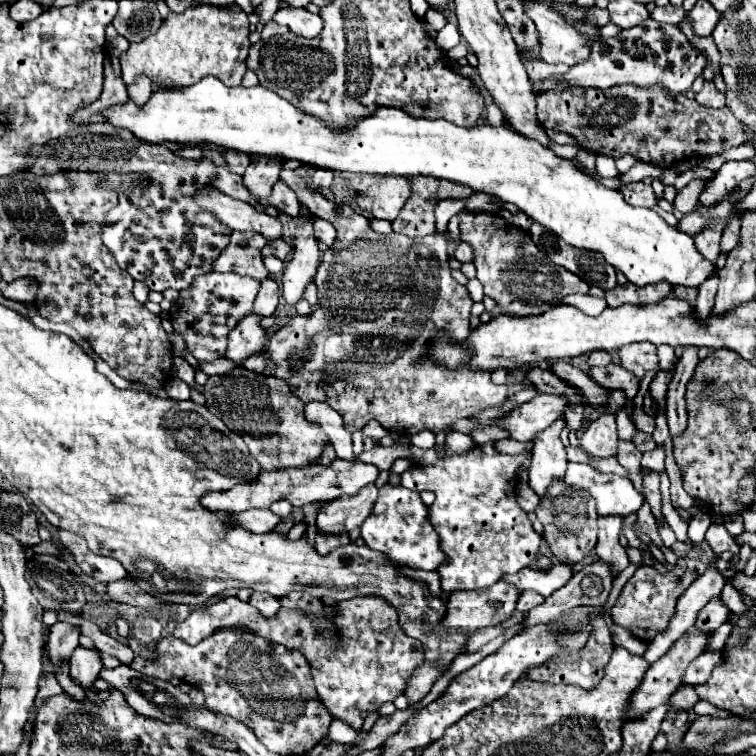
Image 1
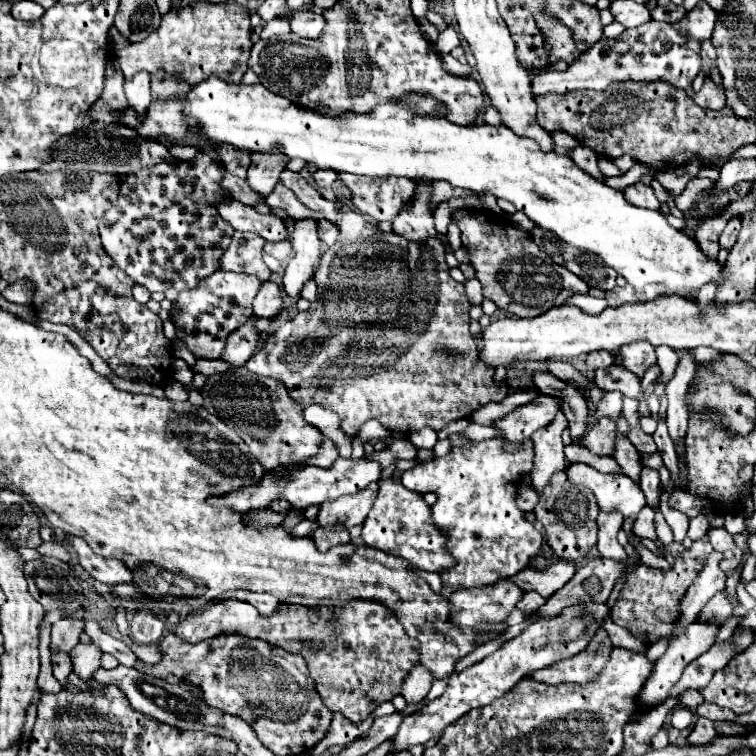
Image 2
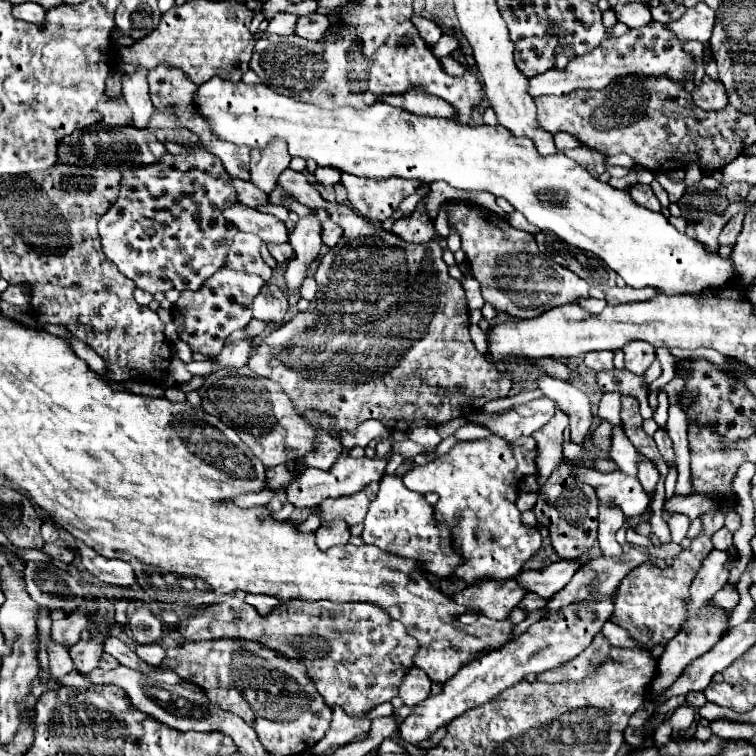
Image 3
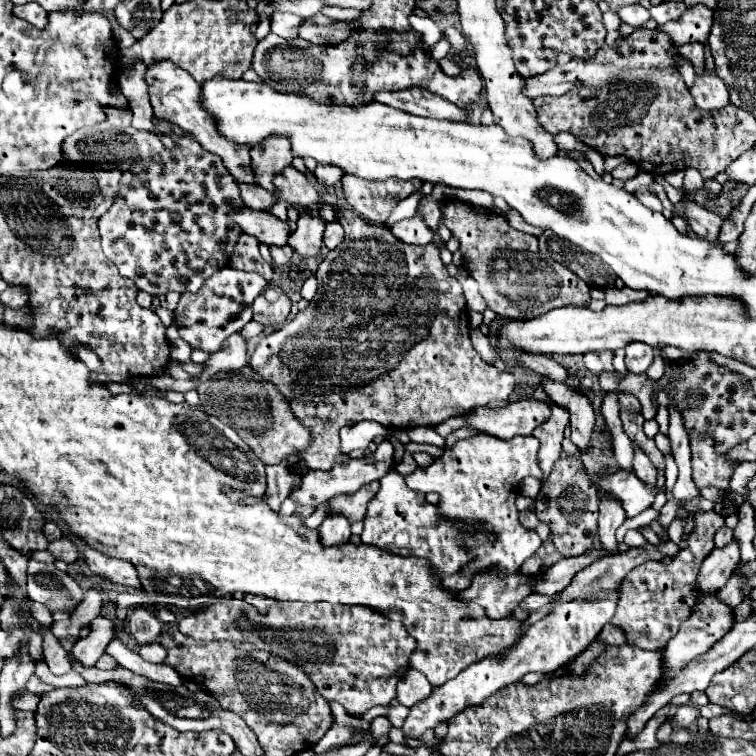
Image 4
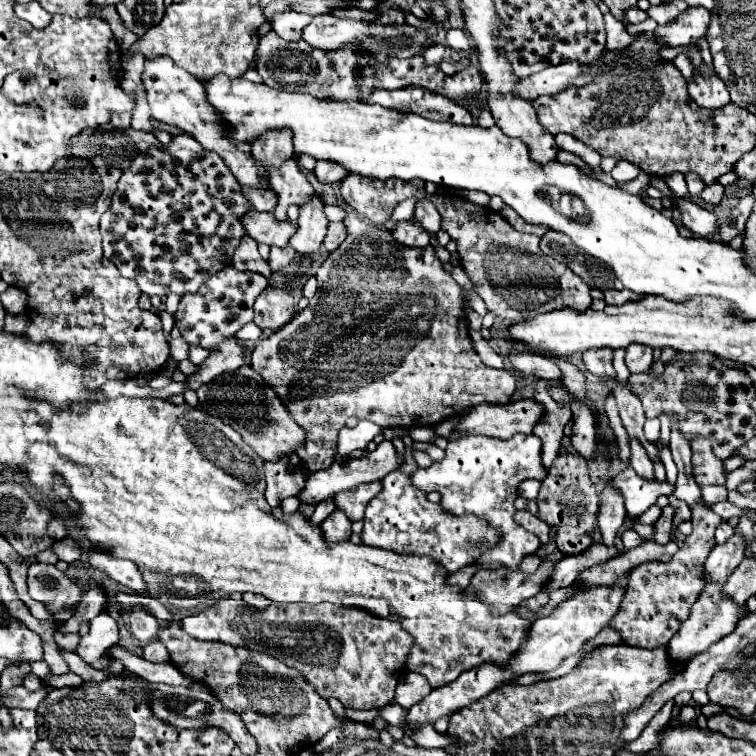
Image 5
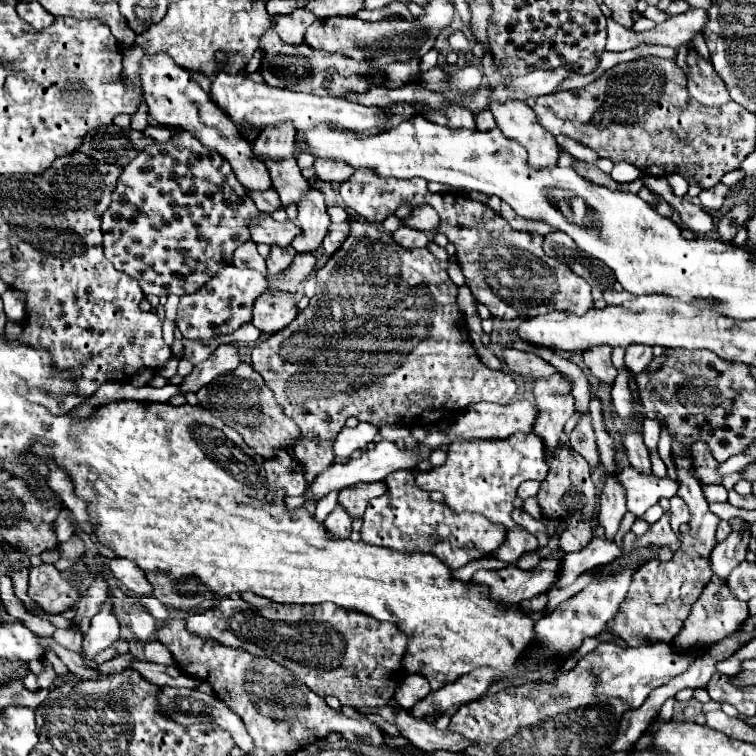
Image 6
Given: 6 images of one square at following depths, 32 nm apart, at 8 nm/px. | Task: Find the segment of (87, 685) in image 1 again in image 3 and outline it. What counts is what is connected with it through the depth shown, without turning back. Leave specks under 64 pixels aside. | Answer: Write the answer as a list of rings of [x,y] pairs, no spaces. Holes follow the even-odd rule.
[[[90,638],[88,642],[78,642],[70,648],[70,656],[74,660],[74,666],[76,670],[86,676],[88,672],[92,672],[94,668],[98,668],[98,662],[100,662],[100,656],[102,656],[102,638]]]

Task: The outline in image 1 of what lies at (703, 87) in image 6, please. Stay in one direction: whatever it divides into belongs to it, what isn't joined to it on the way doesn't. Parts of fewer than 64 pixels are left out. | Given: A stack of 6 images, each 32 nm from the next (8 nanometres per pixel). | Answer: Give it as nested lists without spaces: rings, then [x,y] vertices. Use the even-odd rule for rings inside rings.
[[[704,82],[702,92],[696,94],[696,102],[700,102],[702,106],[708,106],[708,108],[722,108],[724,106],[724,94],[716,90],[714,82]]]

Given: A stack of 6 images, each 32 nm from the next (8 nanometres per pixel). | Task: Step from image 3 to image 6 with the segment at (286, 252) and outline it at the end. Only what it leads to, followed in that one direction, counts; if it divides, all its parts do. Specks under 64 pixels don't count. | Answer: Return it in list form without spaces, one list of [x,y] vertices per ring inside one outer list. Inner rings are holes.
[[[272,246],[270,250],[270,256],[266,258],[266,264],[268,264],[268,272],[272,276],[280,274],[282,270],[286,270],[292,260],[296,256],[296,250],[292,250],[292,246],[286,246],[286,248],[278,248],[278,246]]]

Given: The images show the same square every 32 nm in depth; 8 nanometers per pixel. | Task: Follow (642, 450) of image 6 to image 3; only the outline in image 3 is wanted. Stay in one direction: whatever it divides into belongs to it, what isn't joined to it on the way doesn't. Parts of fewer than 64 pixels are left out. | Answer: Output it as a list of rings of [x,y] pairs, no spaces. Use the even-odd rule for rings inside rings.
[[[642,454],[638,456],[638,480],[640,480],[642,488],[654,498],[656,496],[656,484],[660,480],[660,474],[658,474],[656,466],[650,464],[648,458],[644,458]]]

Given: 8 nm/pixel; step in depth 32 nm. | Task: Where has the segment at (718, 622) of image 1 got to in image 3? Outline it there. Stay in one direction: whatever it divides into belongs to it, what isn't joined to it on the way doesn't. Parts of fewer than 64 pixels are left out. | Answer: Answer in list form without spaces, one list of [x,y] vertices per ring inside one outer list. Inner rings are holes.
[[[724,586],[722,590],[719,590],[707,605],[709,607],[716,608],[716,610],[722,610],[724,614],[732,614],[732,610],[738,604],[738,594],[730,588],[730,586]]]

